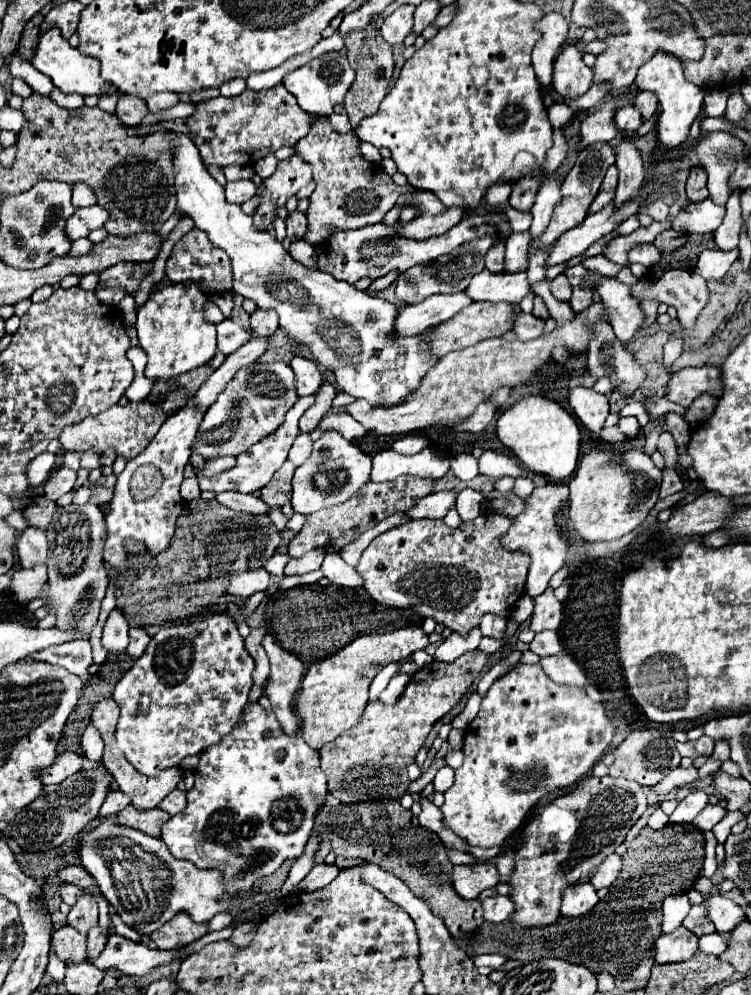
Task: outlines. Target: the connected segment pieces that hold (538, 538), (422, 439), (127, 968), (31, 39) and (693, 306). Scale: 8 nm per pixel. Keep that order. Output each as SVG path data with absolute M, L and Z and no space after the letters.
M547 484L541 488L535 488L527 498L525 498L525 510L513 518L511 528L501 536L501 546L509 552L523 552L531 558L529 564L529 574L525 582L525 594L535 598L541 592L545 592L551 576L563 566L563 560L567 558L567 546L569 542L565 540L565 532L557 524L555 516L559 508L567 502L569 490L565 484Z
M407 434L399 440L395 440L393 450L401 454L417 454L427 446L427 436L425 434Z
M111 934L101 956L97 956L95 960L87 958L87 962L95 964L101 970L117 970L117 972L129 974L129 976L131 974L145 976L145 974L149 974L149 970L153 970L157 966L179 960L177 954L179 954L179 950L173 950L173 952L163 952L157 948L149 950L143 944L131 942L119 934Z
M37 12L27 24L25 24L25 30L23 30L23 36L21 36L21 42L19 42L19 50L17 54L25 60L31 60L33 56L33 50L35 50L35 44L39 40L39 28L41 28L41 22L43 22L43 14Z
M669 270L657 282L639 280L633 288L633 296L639 300L655 298L677 308L679 322L691 330L699 312L709 300L709 290L705 280L687 270Z

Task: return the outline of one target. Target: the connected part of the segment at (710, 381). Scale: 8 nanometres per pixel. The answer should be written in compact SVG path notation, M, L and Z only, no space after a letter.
M701 366L701 368L683 368L671 376L667 386L667 398L681 406L691 406L693 400L701 394L721 396L721 368L719 366Z

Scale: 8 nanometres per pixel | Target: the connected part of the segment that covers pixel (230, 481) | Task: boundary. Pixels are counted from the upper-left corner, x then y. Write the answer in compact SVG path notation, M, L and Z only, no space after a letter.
M315 395L299 397L294 406L287 412L285 422L281 424L281 428L277 428L273 434L265 436L263 440L255 442L247 452L237 456L237 462L233 468L229 468L229 472L221 472L213 478L199 478L199 486L201 490L211 490L211 492L223 492L223 490L237 490L237 492L247 492L253 494L257 490L261 490L265 484L269 484L269 480L273 478L273 474L281 468L281 464L287 460L287 452L293 444L293 440L299 434L299 422L291 424L291 418L297 420L304 412L315 403Z

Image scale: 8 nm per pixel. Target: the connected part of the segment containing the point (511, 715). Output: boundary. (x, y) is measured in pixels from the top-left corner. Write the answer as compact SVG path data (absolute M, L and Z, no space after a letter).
M519 664L503 678L495 680L481 702L477 718L467 728L463 746L465 762L455 770L455 784L445 792L441 812L449 828L469 846L503 846L513 832L521 828L523 818L541 798L581 780L605 754L615 732L605 708L592 700L597 690L599 686L591 683L584 687L555 684L543 672L541 664Z

